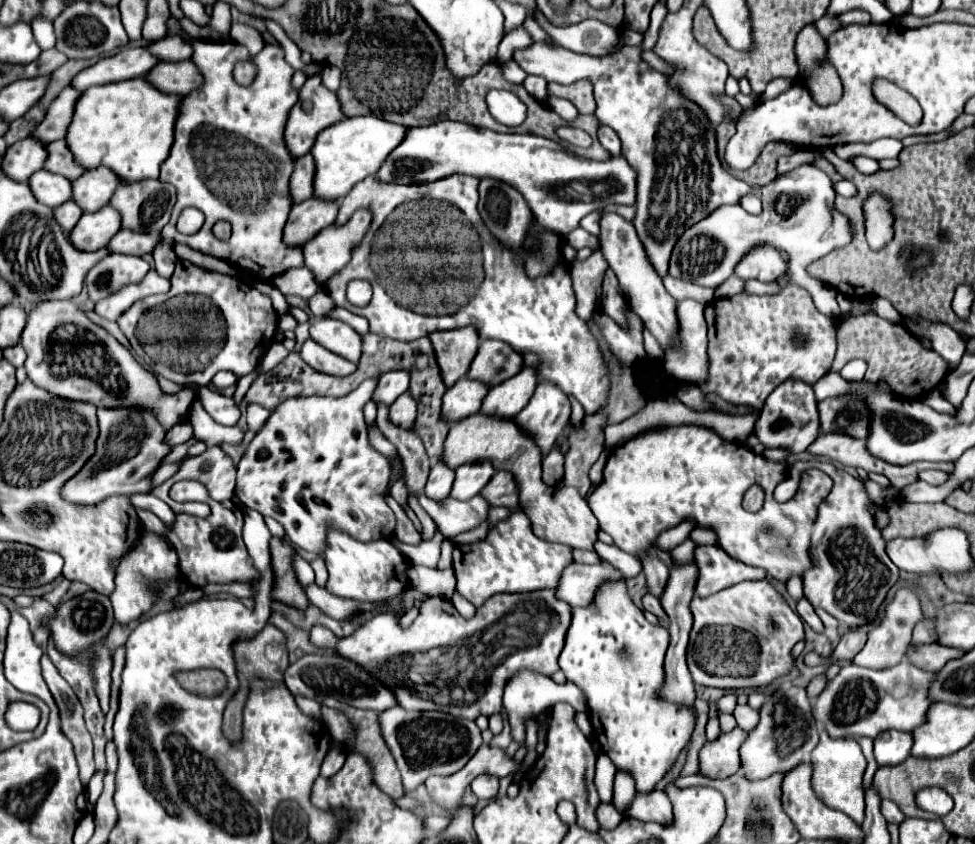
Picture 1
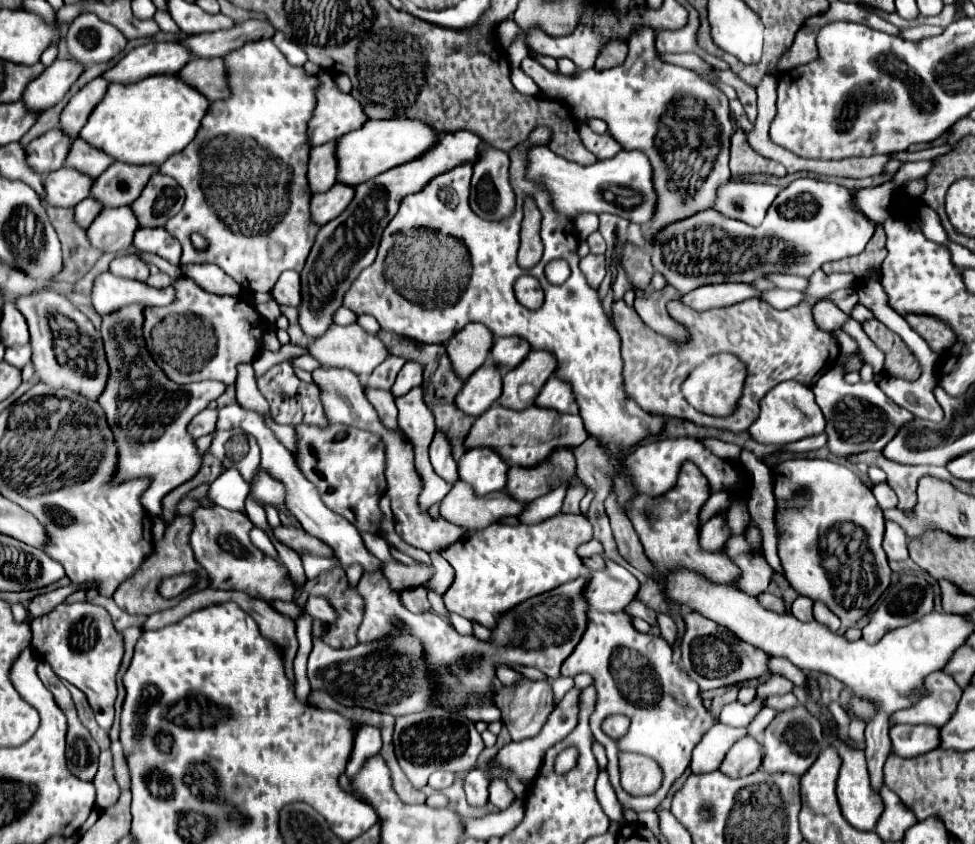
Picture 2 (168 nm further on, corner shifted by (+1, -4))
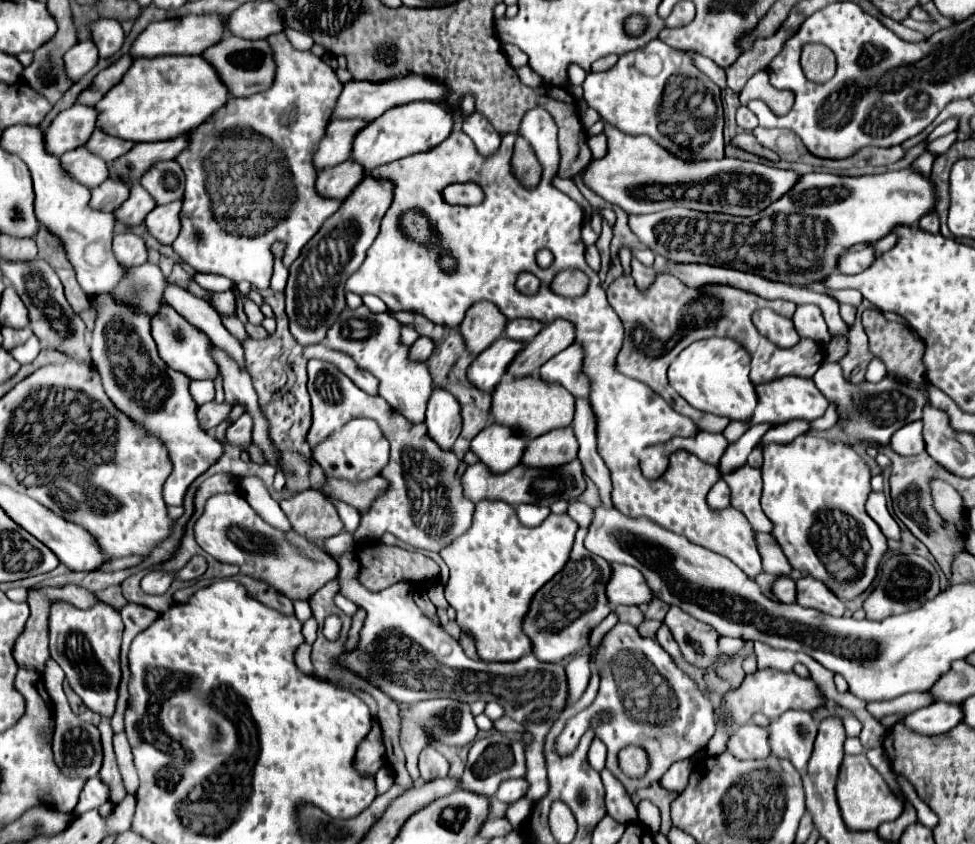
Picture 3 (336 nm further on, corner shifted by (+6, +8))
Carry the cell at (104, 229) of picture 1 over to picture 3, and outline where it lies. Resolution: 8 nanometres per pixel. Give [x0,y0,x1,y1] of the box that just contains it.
[113,184,155,226]

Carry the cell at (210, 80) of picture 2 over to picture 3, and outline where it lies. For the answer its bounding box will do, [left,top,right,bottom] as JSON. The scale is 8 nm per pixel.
[201,34,275,96]

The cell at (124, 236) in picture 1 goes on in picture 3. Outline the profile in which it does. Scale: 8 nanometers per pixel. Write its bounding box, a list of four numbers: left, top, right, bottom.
[145,202,181,246]

